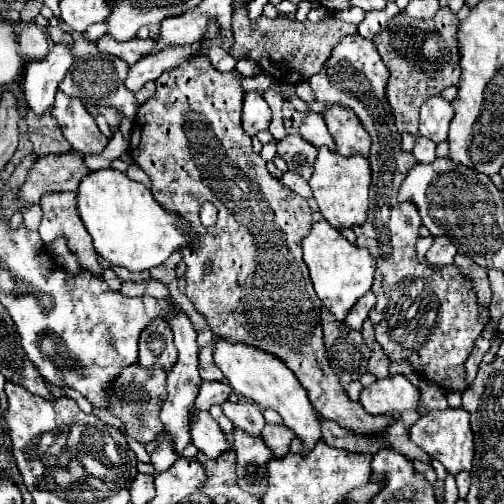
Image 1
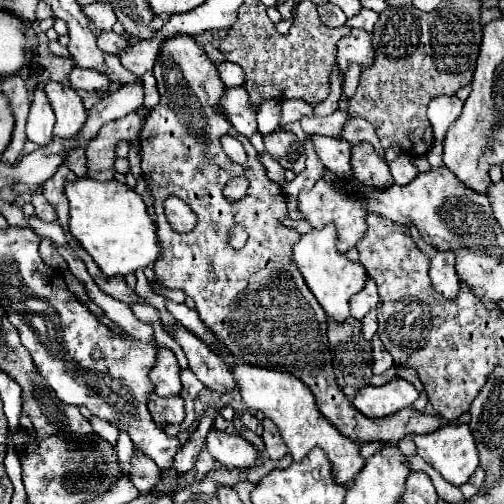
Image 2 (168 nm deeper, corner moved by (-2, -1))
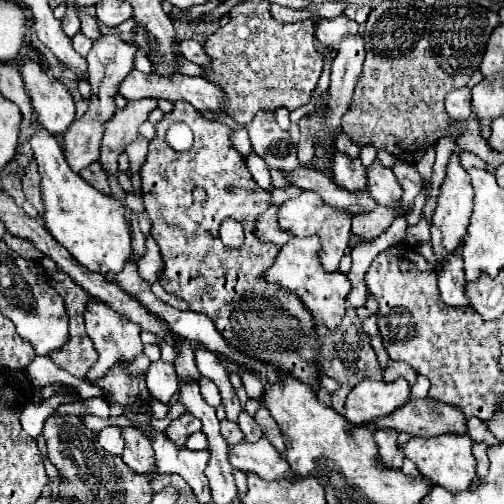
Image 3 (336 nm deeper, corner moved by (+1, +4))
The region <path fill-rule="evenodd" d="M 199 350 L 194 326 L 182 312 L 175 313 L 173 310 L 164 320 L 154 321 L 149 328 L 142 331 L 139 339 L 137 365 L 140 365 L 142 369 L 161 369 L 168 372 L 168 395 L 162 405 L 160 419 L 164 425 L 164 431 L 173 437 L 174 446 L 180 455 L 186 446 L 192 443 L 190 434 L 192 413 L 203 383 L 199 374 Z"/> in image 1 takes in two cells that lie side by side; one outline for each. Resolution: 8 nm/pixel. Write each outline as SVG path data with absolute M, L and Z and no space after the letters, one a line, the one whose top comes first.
M172 310L164 320L167 321L172 333L174 333L174 345L178 350L178 361L175 362L173 369L167 373L168 395L162 405L160 419L164 425L164 431L173 437L176 451L182 455L186 446L192 443L190 434L192 413L203 383L199 374L200 347L197 343L197 333L194 326L182 312L175 313Z
M154 321L142 331L139 339L139 362L142 369L169 371L178 361L178 350L174 345L174 333L167 321Z

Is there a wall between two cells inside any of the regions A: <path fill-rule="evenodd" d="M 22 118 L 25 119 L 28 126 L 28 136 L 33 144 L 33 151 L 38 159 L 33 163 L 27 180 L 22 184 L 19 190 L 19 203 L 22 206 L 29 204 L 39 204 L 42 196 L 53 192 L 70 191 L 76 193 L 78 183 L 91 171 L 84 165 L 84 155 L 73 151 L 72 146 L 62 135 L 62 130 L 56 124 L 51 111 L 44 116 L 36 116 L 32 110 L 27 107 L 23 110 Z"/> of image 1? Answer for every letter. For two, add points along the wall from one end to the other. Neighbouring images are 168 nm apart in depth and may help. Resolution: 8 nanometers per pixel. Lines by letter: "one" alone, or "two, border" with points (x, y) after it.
A: two, border (72, 151), (61, 154), (41, 155), (38, 158)

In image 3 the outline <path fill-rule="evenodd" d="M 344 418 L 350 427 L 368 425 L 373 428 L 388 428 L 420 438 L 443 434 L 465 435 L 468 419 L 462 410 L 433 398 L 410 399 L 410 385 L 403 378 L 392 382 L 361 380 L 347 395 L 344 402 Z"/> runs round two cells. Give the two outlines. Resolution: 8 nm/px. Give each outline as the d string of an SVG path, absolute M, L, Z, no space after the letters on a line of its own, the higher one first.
M403 378L392 382L364 379L352 387L344 402L344 418L350 427L373 426L375 420L392 414L410 399L410 385Z
M426 397L409 399L389 416L375 420L373 428L393 429L420 438L443 434L465 435L467 419L457 407Z

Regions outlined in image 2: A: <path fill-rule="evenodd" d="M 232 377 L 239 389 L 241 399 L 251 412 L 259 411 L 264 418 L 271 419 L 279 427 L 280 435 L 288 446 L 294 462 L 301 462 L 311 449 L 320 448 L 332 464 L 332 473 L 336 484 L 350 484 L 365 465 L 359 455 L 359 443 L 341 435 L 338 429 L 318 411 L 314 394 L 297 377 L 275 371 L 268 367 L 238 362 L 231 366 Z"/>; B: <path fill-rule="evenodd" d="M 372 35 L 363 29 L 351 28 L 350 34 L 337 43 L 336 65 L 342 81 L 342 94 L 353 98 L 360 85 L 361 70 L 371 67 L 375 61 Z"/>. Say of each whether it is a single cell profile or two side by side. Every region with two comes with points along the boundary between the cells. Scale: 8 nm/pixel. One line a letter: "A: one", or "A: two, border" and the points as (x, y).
A: one
B: two, border (361, 69), (356, 63), (351, 63), (342, 82)

